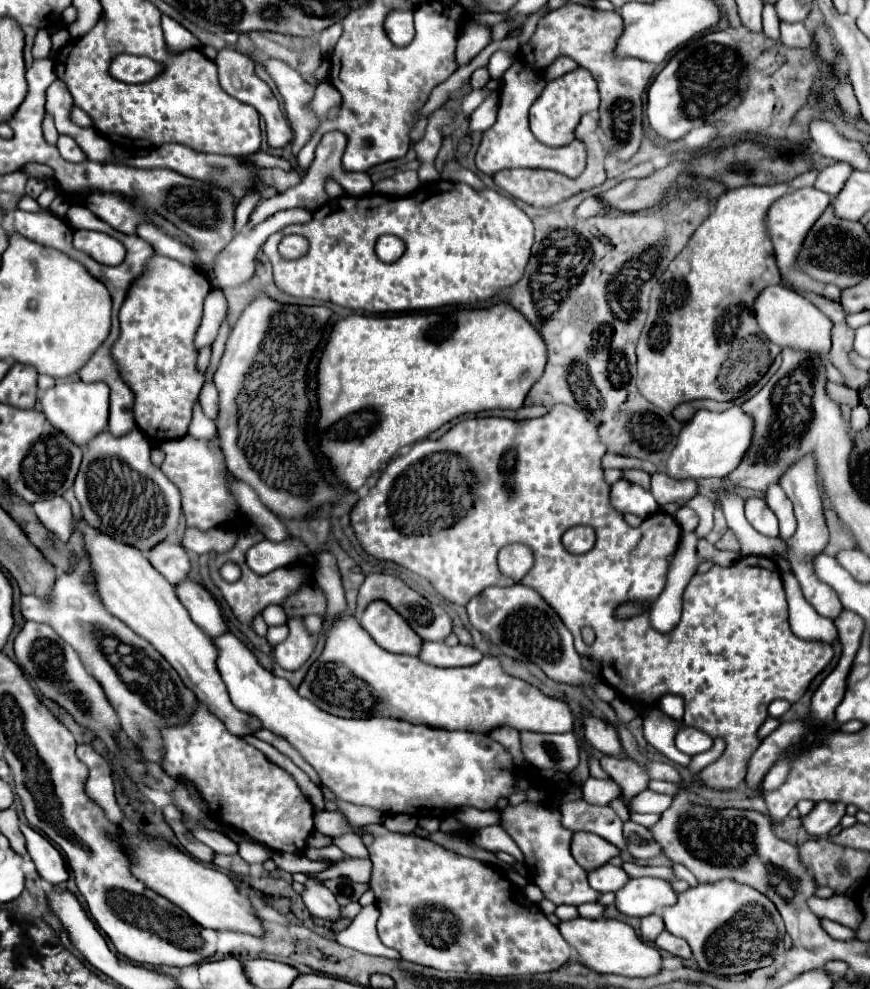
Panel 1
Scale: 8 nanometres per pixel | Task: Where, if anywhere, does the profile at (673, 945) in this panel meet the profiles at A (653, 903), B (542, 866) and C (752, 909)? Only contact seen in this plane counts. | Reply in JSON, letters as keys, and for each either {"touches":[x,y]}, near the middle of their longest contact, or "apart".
{"A":"apart","B":"apart","C":{"touches":[682,939]}}

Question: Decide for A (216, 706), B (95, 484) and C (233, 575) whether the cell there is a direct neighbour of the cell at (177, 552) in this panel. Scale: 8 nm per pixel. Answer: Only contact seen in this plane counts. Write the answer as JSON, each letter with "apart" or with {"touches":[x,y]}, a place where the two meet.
{"A":{"touches":[159,572]},"B":{"touches":[156,544]},"C":"apart"}

